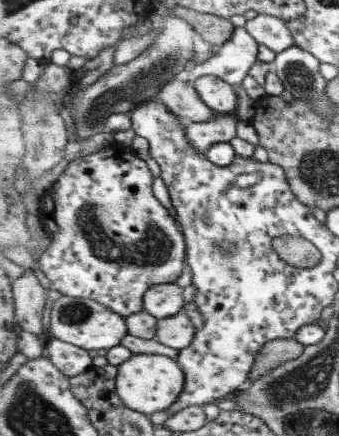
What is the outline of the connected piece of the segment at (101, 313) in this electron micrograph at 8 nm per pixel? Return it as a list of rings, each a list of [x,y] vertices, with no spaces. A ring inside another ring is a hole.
[[[62,295],[53,302],[49,317],[50,338],[70,342],[88,351],[112,349],[122,344],[122,340],[129,334],[126,317],[93,299]]]

